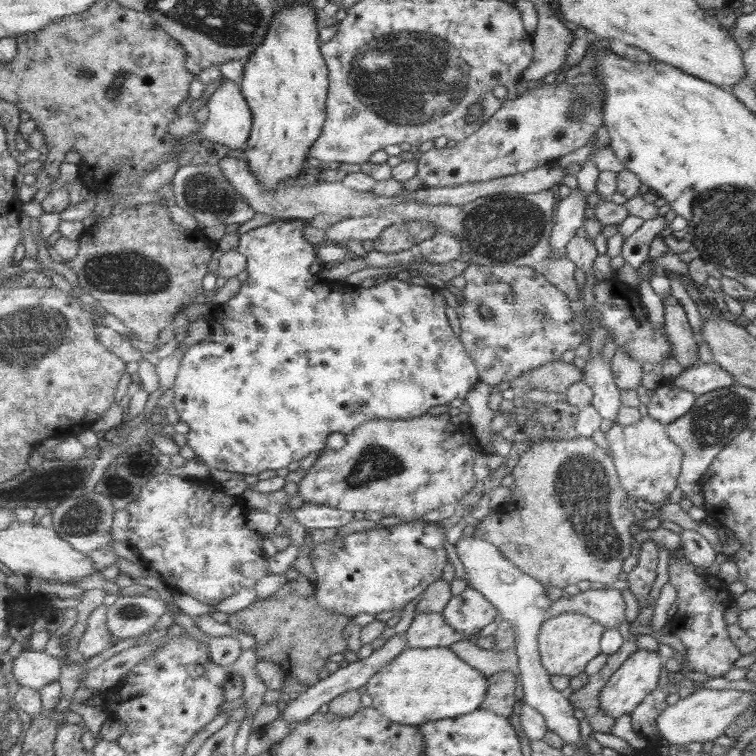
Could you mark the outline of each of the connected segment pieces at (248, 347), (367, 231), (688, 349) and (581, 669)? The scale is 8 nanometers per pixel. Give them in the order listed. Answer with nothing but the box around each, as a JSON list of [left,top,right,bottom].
[[173,219,481,475],[327,215,391,245],[663,296,698,369],[539,612,606,677]]

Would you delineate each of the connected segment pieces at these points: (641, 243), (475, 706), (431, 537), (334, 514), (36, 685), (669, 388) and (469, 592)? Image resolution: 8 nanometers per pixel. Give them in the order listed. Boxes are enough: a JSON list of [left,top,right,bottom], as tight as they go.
[[621,216,667,271],[366,647,489,725],[308,519,447,617],[293,503,353,528],[14,650,59,690],[647,380,696,425],[442,586,500,635]]

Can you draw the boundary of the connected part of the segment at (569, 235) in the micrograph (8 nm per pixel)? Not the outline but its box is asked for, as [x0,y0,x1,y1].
[550,187,586,260]

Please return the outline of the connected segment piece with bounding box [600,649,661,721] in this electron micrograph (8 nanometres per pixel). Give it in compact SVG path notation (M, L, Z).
M635 651L600 694L602 712L615 721L633 715L643 698L655 688L659 668L657 651Z

